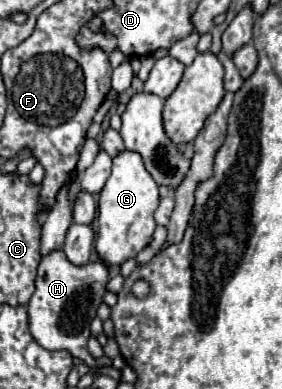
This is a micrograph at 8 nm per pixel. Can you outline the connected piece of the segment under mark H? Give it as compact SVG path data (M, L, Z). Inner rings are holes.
M56 249L44 255L38 267L36 291L28 303L32 337L46 349L52 349L52 351L66 349L74 357L82 359L88 367L94 367L96 361L86 349L86 343L90 337L88 321L96 317L108 279L110 279L108 265L104 261L88 261L84 265L74 265L66 259L62 249Z

